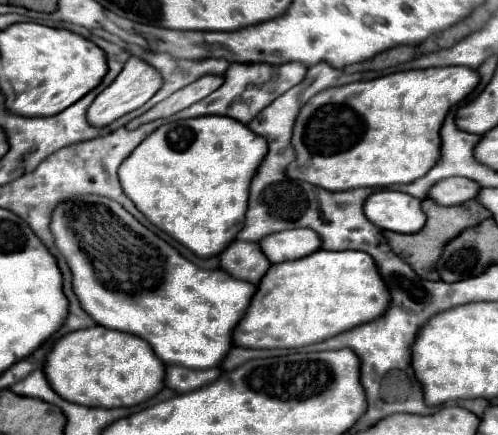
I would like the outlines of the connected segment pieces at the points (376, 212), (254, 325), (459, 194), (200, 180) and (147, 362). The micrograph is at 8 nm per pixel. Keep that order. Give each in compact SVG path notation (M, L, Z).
M401 191L371 193L363 205L363 213L379 229L395 233L417 233L425 225L421 201Z
M319 249L307 257L271 265L269 273L259 281L243 321L235 325L233 343L249 349L305 347L363 325L363 321L373 321L385 313L387 305L389 291L371 255Z
M449 177L447 181L441 181L439 185L435 185L435 189L431 189L429 199L437 205L459 205L467 199L477 197L479 189L481 187L475 181L469 181L465 177Z
M203 115L155 129L119 167L119 181L135 207L161 231L199 257L219 255L243 227L249 183L267 155L267 141L231 117Z
M87 327L87 329L79 329L79 331L71 331L67 335L63 335L61 339L55 341L55 345L51 347L51 351L47 353L45 359L45 377L51 385L51 389L77 405L87 405L87 407L105 407L105 409L113 409L113 407L133 407L137 403L143 403L145 399L157 395L163 389L163 361L159 361L159 357L155 357L151 345L147 345L147 341L143 341L141 337L133 337L131 333L123 333L123 331L109 331L107 327Z

